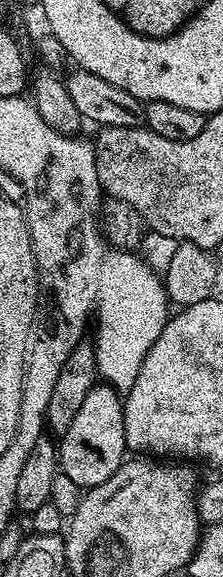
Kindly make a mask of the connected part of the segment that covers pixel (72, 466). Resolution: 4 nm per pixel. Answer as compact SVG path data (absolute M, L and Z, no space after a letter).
M100 382L91 388L77 417L73 417L73 425L69 425L69 429L65 429L58 440L59 470L71 480L77 481L79 487L90 489L101 485L101 481L109 481L109 477L113 477L113 473L117 473L125 461L129 450L126 445L123 405L120 392L110 383Z

